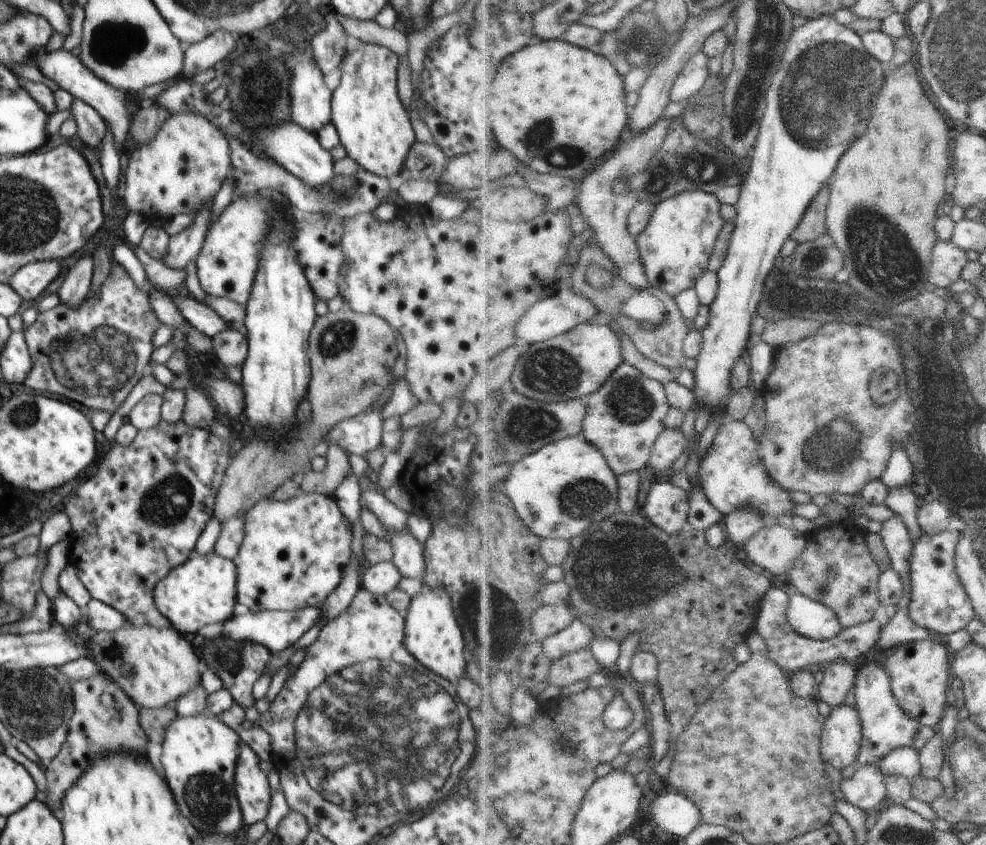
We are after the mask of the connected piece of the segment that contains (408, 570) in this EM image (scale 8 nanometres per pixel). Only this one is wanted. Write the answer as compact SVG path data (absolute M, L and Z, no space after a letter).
M388 530L390 534L390 544L393 550L393 563L400 571L400 574L404 578L417 578L423 580L425 571L425 552L423 546L416 542L416 538L410 534L407 530L404 532L392 532Z

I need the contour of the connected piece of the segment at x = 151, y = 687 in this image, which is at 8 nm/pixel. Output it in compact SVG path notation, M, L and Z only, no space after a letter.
M127 624L114 632L91 632L89 656L139 708L174 706L180 696L201 685L203 665L183 634L167 628Z

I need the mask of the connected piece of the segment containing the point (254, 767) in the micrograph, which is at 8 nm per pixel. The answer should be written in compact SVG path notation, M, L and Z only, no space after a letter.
M240 741L234 786L244 825L249 827L265 820L272 802L268 776L260 769L260 760L252 748Z

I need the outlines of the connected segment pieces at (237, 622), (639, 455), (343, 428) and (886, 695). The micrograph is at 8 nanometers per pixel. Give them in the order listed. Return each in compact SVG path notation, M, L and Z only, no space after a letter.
M320 607L303 608L295 611L249 611L246 614L234 615L223 624L220 636L232 638L234 642L249 640L261 644L272 654L282 652L302 638L302 635L320 620Z
M624 361L612 378L586 401L588 420L583 436L606 454L619 477L644 470L651 464L656 441L669 427L666 422L673 407L663 382Z
M371 408L360 415L342 420L330 428L326 442L339 444L344 452L366 457L368 452L380 448L382 440L382 409Z
M868 662L862 670L859 670L859 679L855 688L857 707L863 716L864 742L863 750L860 752L856 764L865 767L869 764L881 764L884 758L888 758L894 750L905 746L914 746L914 740L918 732L922 730L923 724L912 718L905 708L902 708L900 701L892 692L892 678L886 672L884 664Z

